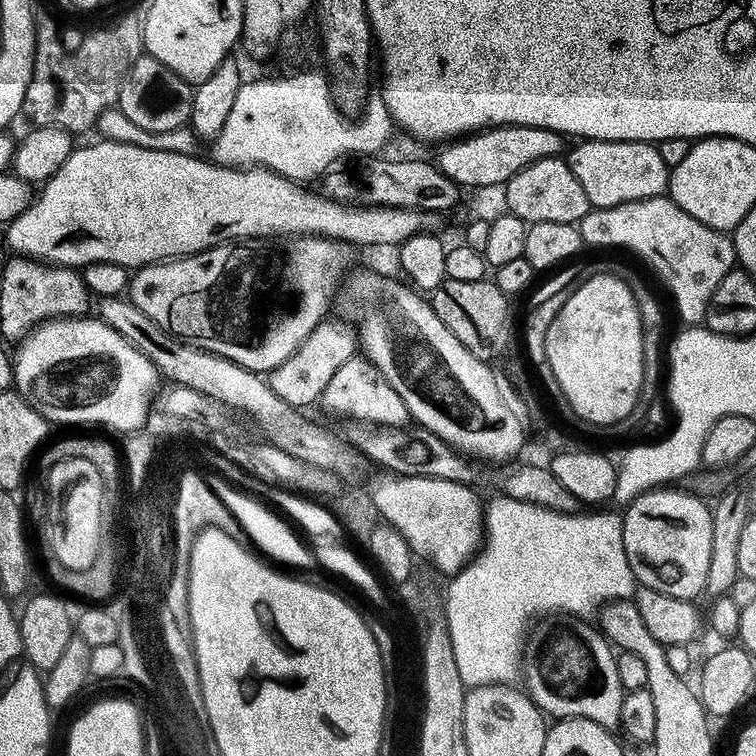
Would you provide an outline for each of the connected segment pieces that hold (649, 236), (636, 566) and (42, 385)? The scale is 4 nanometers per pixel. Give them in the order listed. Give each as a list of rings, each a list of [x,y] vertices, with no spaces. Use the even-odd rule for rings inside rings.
[[[667,195],[649,200],[626,202],[622,206],[592,208],[579,222],[580,237],[585,245],[601,244],[608,248],[629,248],[637,252],[672,291],[676,312],[688,326],[701,323],[718,282],[737,263],[732,237],[727,232],[698,222]]]
[[[661,486],[650,492],[643,492],[637,500],[623,509],[624,517],[624,545],[626,546],[626,558],[630,562],[630,570],[636,575],[637,581],[645,588],[653,588],[662,594],[670,594],[670,598],[682,598],[695,601],[696,595],[701,595],[706,586],[706,570],[710,570],[710,530],[712,529],[712,513],[709,505],[699,495],[688,492],[675,492],[675,487]]]
[[[91,315],[62,316],[46,320],[32,329],[15,345],[12,362],[12,379],[15,391],[20,393],[38,414],[42,414],[53,425],[56,424],[105,424],[121,434],[141,431],[148,420],[148,403],[153,403],[162,377],[154,362],[137,350],[118,330],[111,328],[105,320]]]

